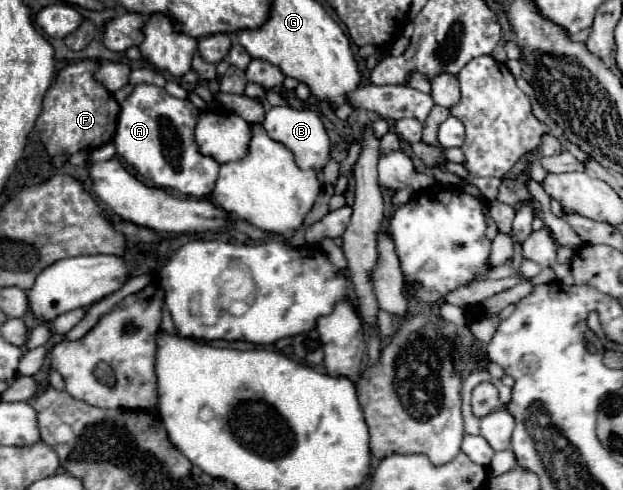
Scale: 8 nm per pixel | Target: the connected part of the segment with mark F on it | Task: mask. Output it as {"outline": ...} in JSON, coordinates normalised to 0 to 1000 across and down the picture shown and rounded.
{"outline":[[[154,122],[109,131],[90,151],[90,163],[71,196],[71,224],[58,245],[58,265],[87,343],[100,343],[119,310],[173,294],[186,273],[193,216],[183,204],[180,188],[173,188],[167,171],[151,159],[154,143]]]}

